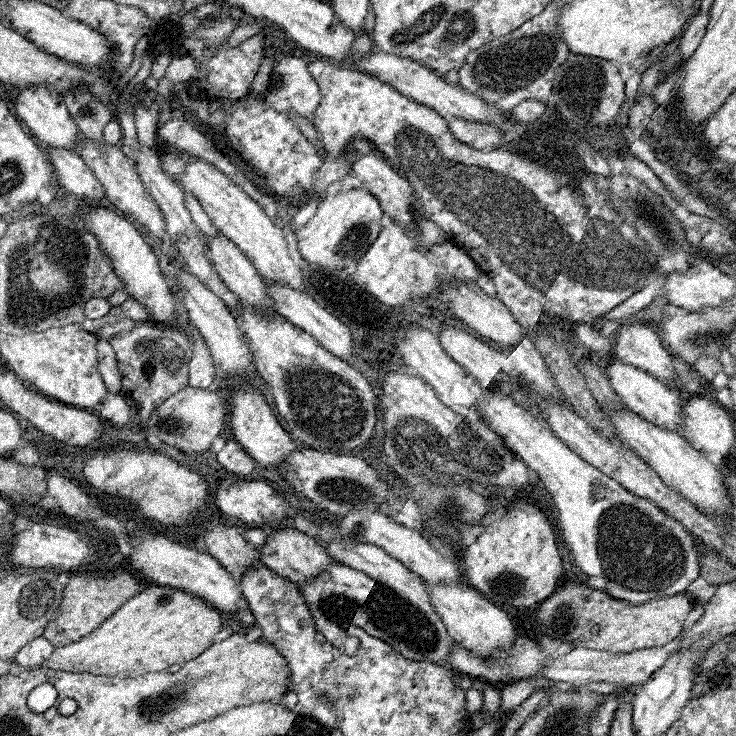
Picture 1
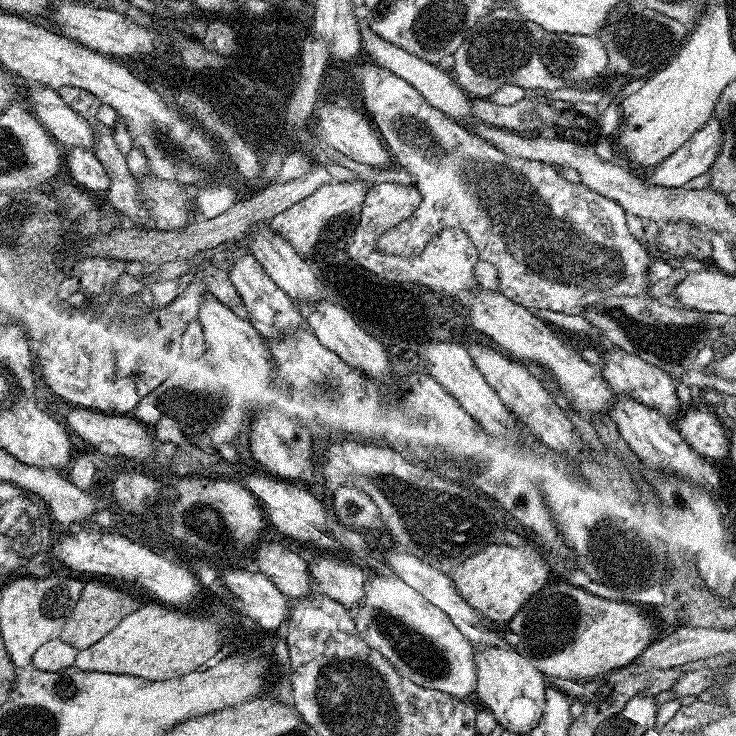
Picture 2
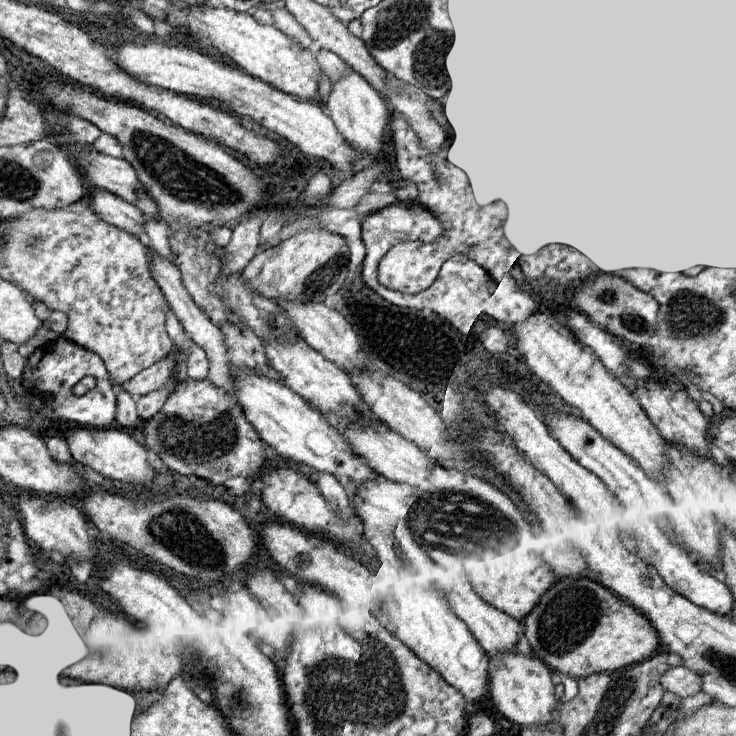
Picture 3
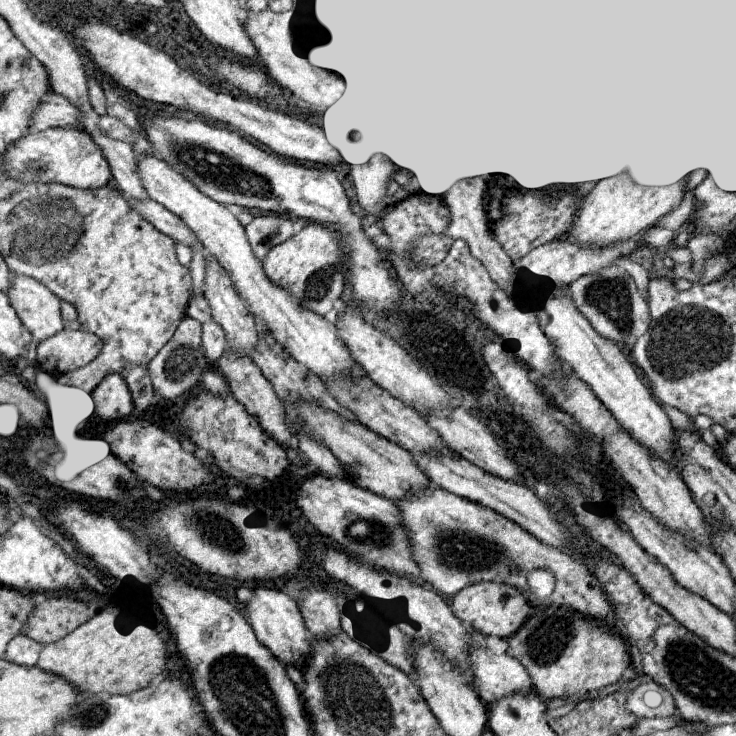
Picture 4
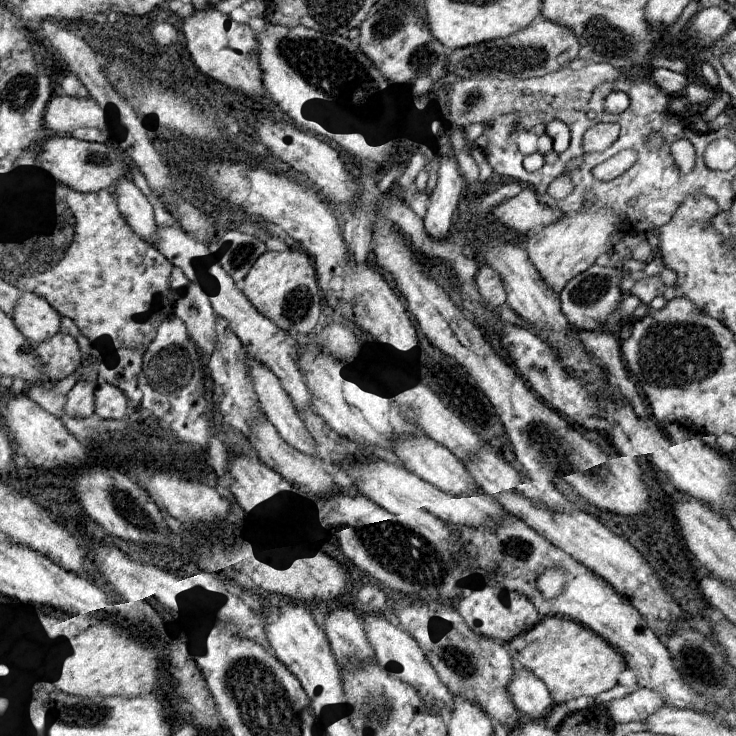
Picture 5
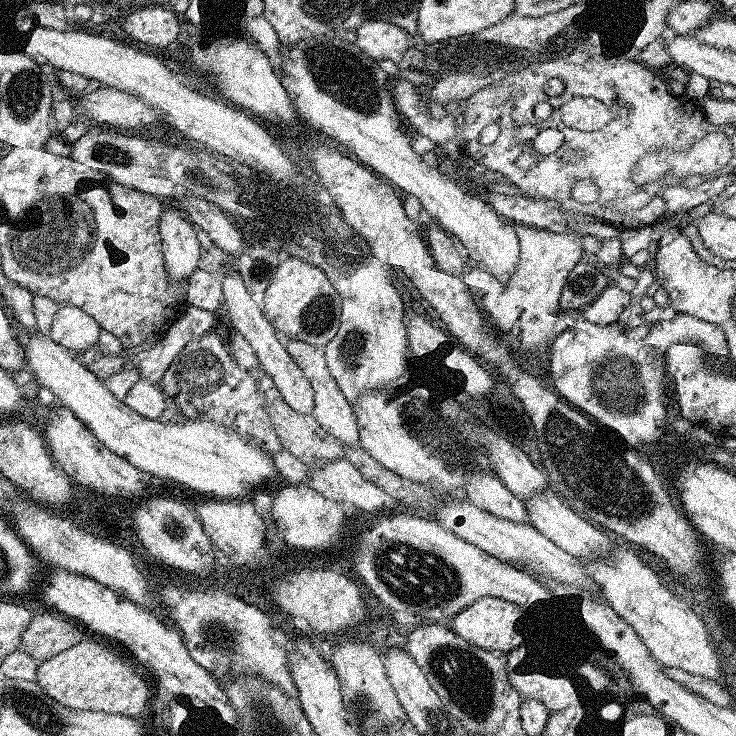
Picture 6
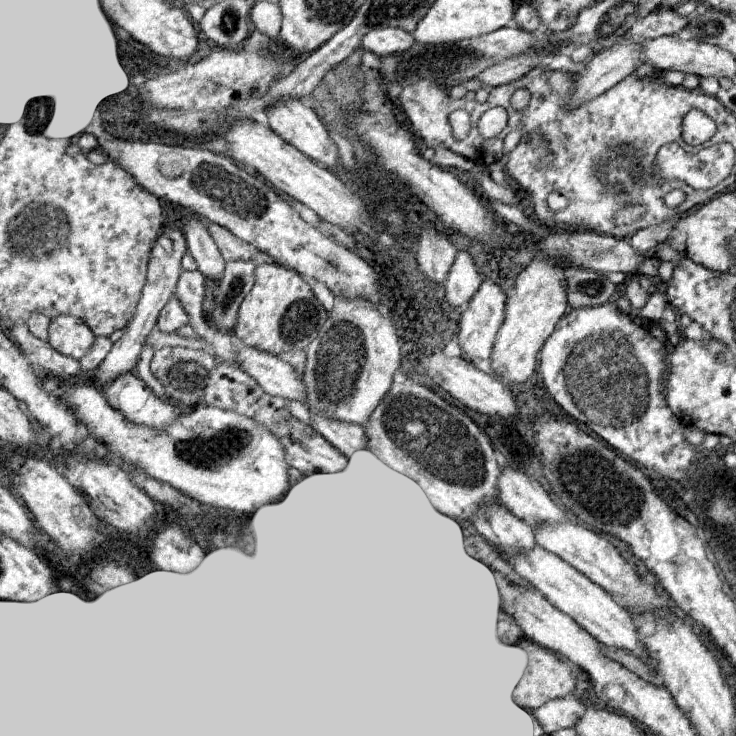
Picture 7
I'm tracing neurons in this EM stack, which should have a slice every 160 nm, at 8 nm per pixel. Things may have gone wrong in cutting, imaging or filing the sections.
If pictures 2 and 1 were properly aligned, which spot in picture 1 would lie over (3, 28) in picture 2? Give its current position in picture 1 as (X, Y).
(14, 52)

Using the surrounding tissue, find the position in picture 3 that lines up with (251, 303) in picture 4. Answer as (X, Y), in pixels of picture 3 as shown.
(238, 318)

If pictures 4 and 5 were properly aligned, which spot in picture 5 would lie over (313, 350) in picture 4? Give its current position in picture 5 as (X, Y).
(300, 354)

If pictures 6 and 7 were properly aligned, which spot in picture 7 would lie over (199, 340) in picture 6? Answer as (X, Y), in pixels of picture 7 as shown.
(186, 337)

